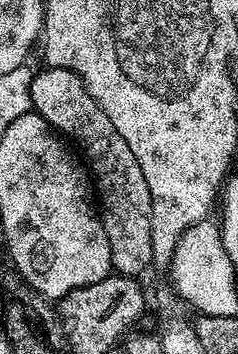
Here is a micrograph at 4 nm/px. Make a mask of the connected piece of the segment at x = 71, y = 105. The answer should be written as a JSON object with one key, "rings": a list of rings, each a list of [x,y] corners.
{"rings":[[[45,66],[43,70],[34,79],[32,110],[61,136],[84,150],[83,158],[98,192],[98,207],[110,241],[112,270],[117,275],[140,277],[147,267],[153,266],[150,241],[152,202],[150,189],[146,189],[146,177],[142,177],[142,169],[134,153],[130,153],[130,145],[122,141],[122,133],[110,125],[110,117],[106,117],[94,97],[90,97],[87,85],[70,69]]]}

